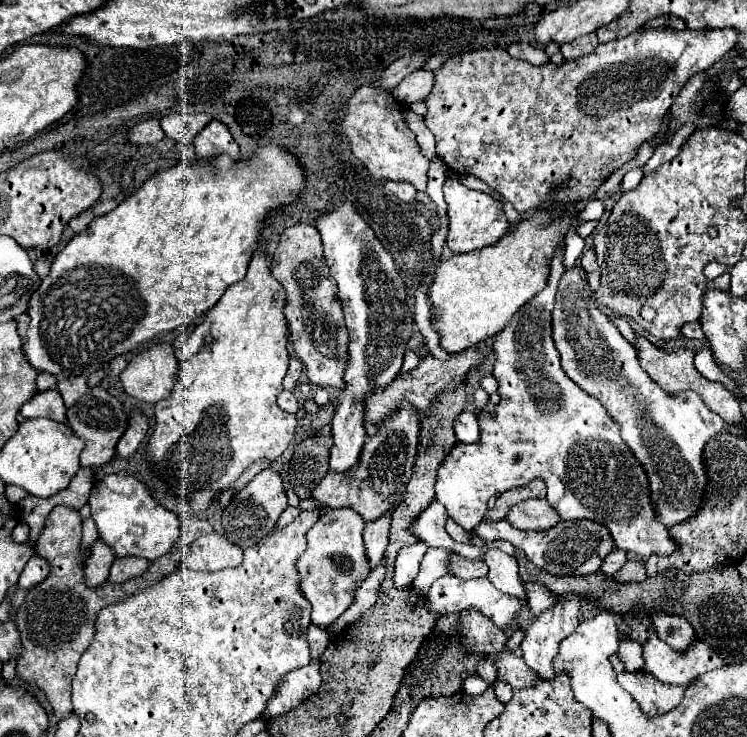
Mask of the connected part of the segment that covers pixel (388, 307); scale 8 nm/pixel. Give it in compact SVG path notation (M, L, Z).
M343 204L335 212L323 214L317 220L317 230L321 232L325 246L325 262L339 286L339 300L345 312L345 326L349 330L345 390L341 390L333 402L333 448L329 458L331 470L347 472L359 460L361 448L367 440L363 428L365 400L373 390L389 386L401 372L403 356L413 330L413 312L407 306L407 290L397 274L393 258L351 204Z

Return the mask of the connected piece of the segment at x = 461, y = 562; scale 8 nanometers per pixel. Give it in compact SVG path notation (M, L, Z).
M451 552L449 556L449 574L469 580L469 578L481 578L487 576L487 568L483 568L483 562L475 562L469 560L465 556L461 556L459 552Z

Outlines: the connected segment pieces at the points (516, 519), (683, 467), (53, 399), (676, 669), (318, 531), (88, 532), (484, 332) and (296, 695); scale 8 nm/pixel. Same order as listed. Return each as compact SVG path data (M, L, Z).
M533 498L533 500L525 500L519 506L509 510L507 516L509 524L519 528L519 530L549 530L553 526L557 526L561 522L561 516L555 512L555 508L549 506L549 502L545 498Z
M577 266L565 270L557 288L551 324L565 374L587 394L599 398L609 410L609 416L621 426L625 444L649 476L651 502L657 506L661 522L667 526L683 524L703 504L703 490L707 486L703 448L711 438L731 426L709 410L697 392L679 392L673 396L647 376L633 344L621 336L589 296L589 288Z
M45 390L35 394L23 408L21 408L23 418L37 418L45 416L55 422L65 422L65 404L61 400L61 394L57 390Z
M652 633L643 645L644 671L665 684L687 686L697 676L725 666L725 660L703 640L677 652Z
M337 508L321 514L317 524L307 532L307 550L297 560L301 572L301 590L311 602L313 624L331 626L355 598L355 590L369 576L369 560L365 560L363 518L353 508Z
M85 518L83 520L83 546L85 548L91 548L91 544L99 538L97 534L97 528L93 524L93 518Z
M551 204L547 210L543 206L515 226L501 242L441 260L429 288L429 300L433 304L431 324L439 334L441 348L457 354L485 338L497 336L511 316L547 286L549 262L577 216L563 216L553 222L551 218L559 216L563 208L563 204Z
M311 660L305 668L295 668L293 672L285 674L285 680L277 686L277 696L269 700L263 716L273 718L281 716L283 712L295 708L309 696L317 694L321 686L321 674L319 674L319 660Z

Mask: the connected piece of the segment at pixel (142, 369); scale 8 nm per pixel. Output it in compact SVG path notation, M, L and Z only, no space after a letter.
M163 342L133 356L119 378L129 396L155 404L175 388L177 368L173 344Z

